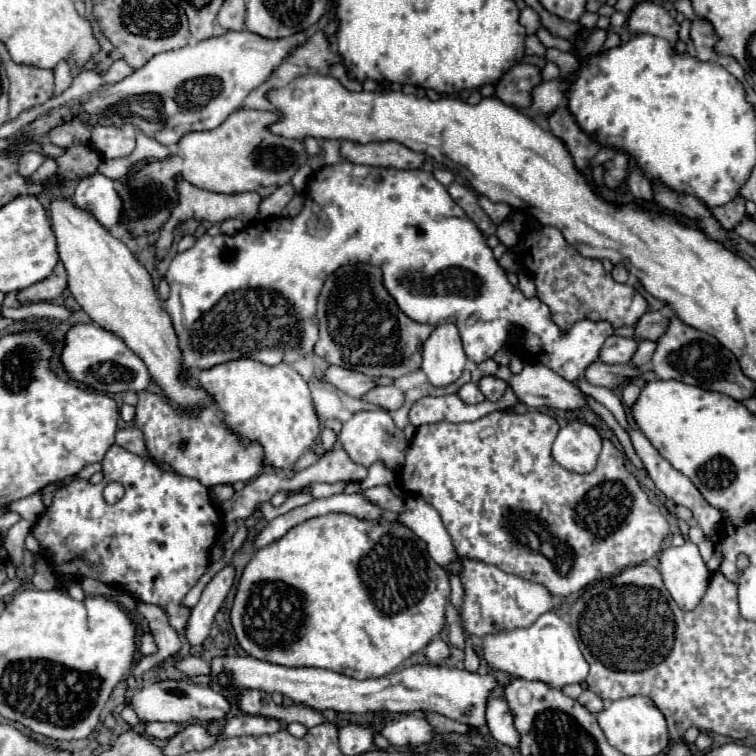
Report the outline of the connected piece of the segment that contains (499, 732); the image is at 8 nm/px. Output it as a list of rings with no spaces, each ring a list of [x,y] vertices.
[[[489,697],[487,701],[487,727],[491,731],[491,735],[509,747],[517,747],[519,745],[519,733],[513,727],[513,717],[509,713],[507,701],[501,697]]]

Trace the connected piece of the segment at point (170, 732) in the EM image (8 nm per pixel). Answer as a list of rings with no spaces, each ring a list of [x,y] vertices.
[[[145,723],[145,733],[155,739],[171,739],[179,731],[177,723]]]

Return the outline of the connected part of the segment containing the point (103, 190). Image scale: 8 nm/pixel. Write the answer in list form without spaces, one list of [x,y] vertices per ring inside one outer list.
[[[101,173],[87,175],[77,183],[75,207],[95,215],[105,229],[117,225],[123,215],[123,201],[115,191],[113,181]]]

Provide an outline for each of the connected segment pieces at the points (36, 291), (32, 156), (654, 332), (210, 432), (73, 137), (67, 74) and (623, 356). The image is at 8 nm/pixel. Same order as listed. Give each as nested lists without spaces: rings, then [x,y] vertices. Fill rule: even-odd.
[[[59,261],[49,277],[45,277],[43,281],[39,281],[39,283],[27,287],[27,289],[21,289],[17,293],[17,299],[19,299],[19,303],[51,301],[51,299],[59,297],[65,287],[67,287],[67,275],[65,275],[65,267]]]
[[[33,151],[23,153],[21,159],[19,159],[19,173],[25,175],[25,177],[29,177],[29,175],[33,175],[33,173],[39,169],[39,165],[41,165],[43,161],[45,161],[45,159],[43,159],[41,153],[33,153]]]
[[[647,311],[633,327],[635,329],[635,339],[655,341],[657,337],[661,337],[667,323],[669,323],[669,313],[665,313],[665,317],[663,317],[661,311]]]
[[[141,391],[135,409],[135,421],[137,427],[143,431],[149,455],[167,461],[175,473],[199,479],[205,487],[251,481],[265,469],[263,445],[229,429],[215,405],[201,411],[177,415],[163,397],[153,395],[149,391]]]
[[[75,115],[73,119],[53,127],[49,131],[49,141],[61,149],[69,147],[69,145],[75,145],[75,143],[89,143],[91,141],[91,131],[89,127],[81,121],[79,115]]]
[[[61,61],[57,67],[55,67],[55,95],[63,93],[73,81],[73,75],[71,75],[71,65],[69,61]]]
[[[611,335],[605,341],[605,345],[601,347],[599,361],[607,363],[607,365],[623,365],[623,363],[629,363],[635,349],[637,349],[635,339],[625,339],[625,337]]]

